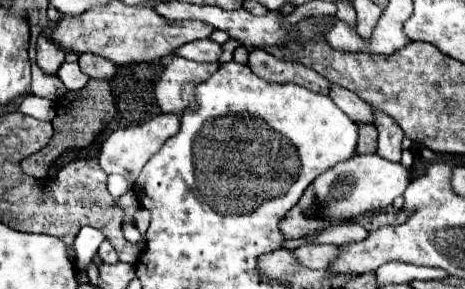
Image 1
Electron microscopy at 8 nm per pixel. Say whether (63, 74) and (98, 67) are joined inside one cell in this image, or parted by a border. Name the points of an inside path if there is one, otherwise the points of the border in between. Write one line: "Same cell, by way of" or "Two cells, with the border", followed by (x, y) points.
Two cells, with the border (78, 63), (79, 67), (81, 68), (81, 71), (83, 71), (83, 73), (85, 73), (85, 75), (88, 75), (90, 78)

